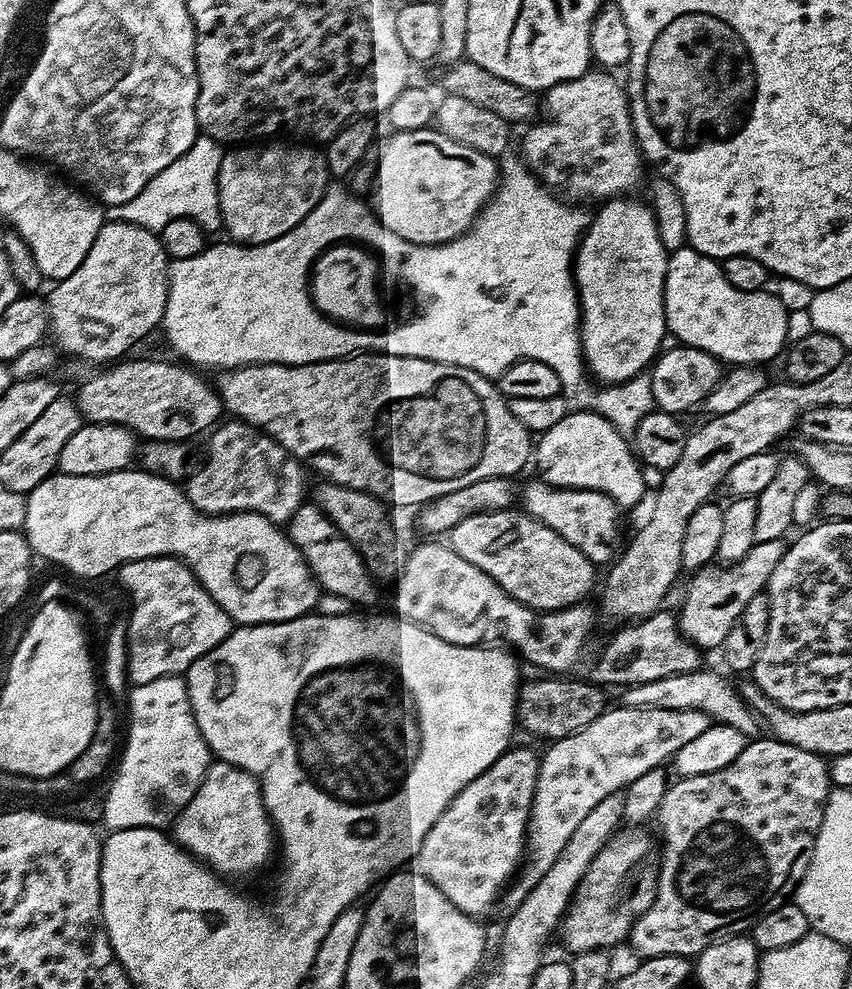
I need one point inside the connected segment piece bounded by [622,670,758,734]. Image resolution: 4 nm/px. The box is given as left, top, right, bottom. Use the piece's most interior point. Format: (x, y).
(711, 694)

